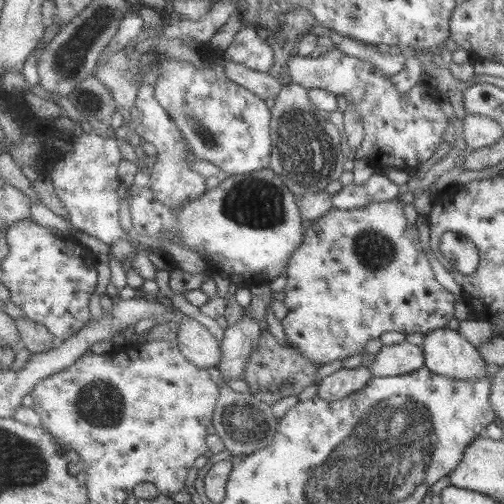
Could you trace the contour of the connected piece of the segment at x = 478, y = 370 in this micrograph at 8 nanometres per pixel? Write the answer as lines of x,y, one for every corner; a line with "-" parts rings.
448,326
427,332
421,347
424,351
426,368
436,374
453,379
470,380
483,377
490,372
491,366
484,361
480,351
468,342
460,331
451,330

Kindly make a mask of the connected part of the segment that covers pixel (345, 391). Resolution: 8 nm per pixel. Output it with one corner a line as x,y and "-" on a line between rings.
344,366
322,379
318,385
317,396
327,401
342,400
349,394
364,388
371,378
368,368
360,366
350,369

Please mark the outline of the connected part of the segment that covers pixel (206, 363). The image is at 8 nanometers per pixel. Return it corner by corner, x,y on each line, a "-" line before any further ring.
184,317
179,321
176,336
180,352
198,368
206,370
221,362
218,339
198,320

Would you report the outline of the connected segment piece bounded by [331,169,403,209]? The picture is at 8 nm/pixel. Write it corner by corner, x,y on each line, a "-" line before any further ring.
378,169
371,174
365,183
352,182
342,186
337,193
332,194
332,206
334,209
350,209
366,206
372,201
386,202
399,198
402,189
390,180
382,169

